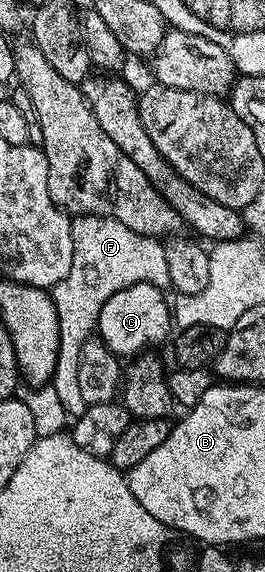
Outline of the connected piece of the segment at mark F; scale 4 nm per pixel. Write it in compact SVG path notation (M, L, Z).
M79 215L76 216L72 220L73 224L73 232L78 237L78 257L77 264L75 265L75 269L71 269L71 273L66 277L66 279L59 284L59 310L61 315L64 316L65 319L65 334L68 336L70 340L81 341L86 338L91 332L96 328L97 322L99 321L102 310L106 304L109 304L109 300L114 298L114 296L121 294L128 288L133 288L136 284L148 284L151 285L152 288L159 289L161 291L168 292L170 288L173 287L173 282L171 281L171 269L167 269L167 261L163 257L163 253L161 252L161 241L160 238L153 236L151 234L145 233L135 233L131 229L127 229L127 225L123 225L119 221L115 221L114 219L108 219L107 217L103 217L102 215Z

